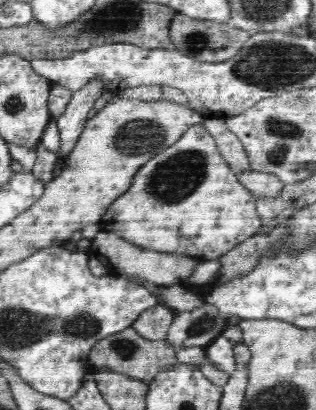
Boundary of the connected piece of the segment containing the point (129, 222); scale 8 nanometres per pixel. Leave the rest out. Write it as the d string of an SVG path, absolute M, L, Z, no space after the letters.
M196 124L188 128L176 144L164 149L139 168L130 190L124 192L120 200L115 200L116 204L108 208L98 225L100 230L114 232L143 249L152 248L156 252L184 255L203 261L214 260L260 230L263 223L257 212L256 201L256 197L240 184L231 165L223 159L215 137L204 124Z

